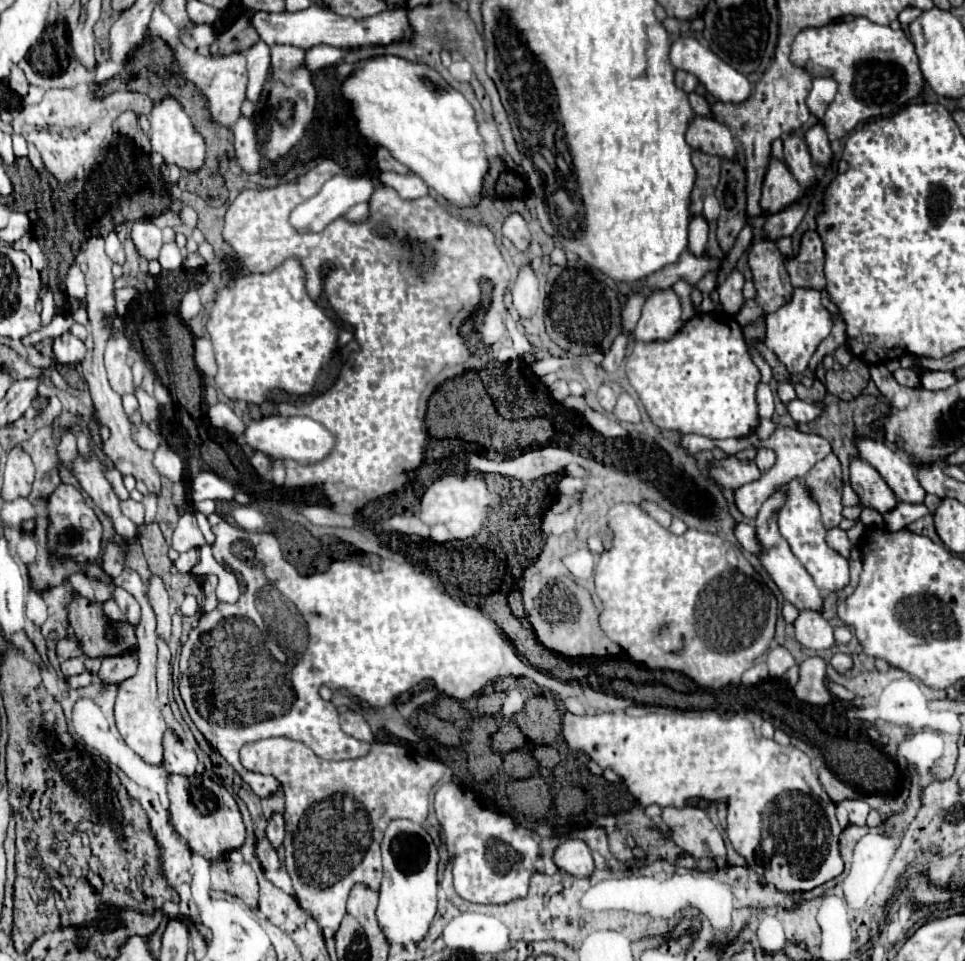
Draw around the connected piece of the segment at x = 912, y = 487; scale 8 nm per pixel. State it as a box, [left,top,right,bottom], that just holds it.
[857,438,927,504]

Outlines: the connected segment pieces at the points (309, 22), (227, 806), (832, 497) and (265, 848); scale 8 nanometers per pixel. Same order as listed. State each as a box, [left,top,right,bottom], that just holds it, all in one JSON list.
[[251,6,413,48],[167,774,245,862],[803,452,843,528],[257,838,279,872]]

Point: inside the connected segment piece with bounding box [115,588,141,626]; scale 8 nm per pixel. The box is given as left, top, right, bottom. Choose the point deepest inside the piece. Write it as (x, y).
(130, 606)

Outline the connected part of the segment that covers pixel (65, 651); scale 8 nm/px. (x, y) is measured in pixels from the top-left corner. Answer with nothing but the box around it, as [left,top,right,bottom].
[57,638,81,660]

